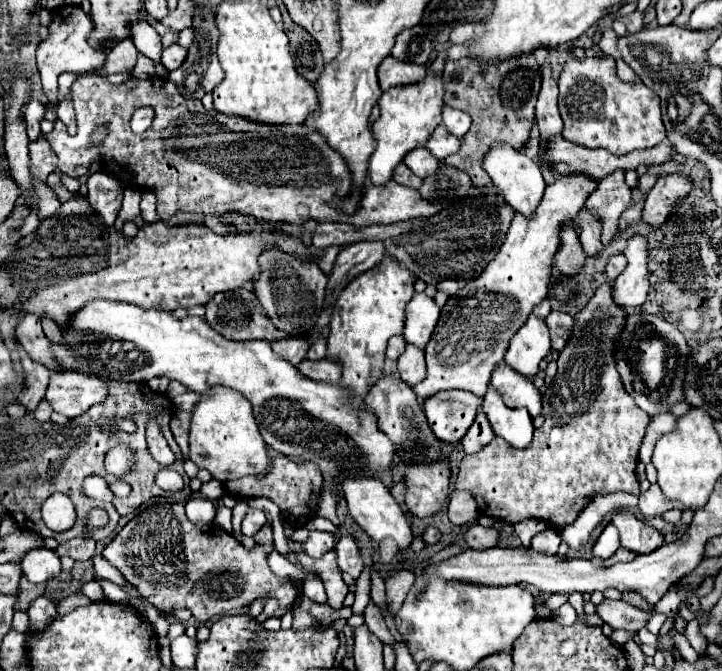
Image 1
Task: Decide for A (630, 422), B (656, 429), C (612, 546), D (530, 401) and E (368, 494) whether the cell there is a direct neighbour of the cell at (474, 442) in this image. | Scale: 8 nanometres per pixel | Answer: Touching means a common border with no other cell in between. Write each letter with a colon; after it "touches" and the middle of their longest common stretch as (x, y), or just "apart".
A: touches (482, 448)
B: apart
C: apart
D: apart
E: apart

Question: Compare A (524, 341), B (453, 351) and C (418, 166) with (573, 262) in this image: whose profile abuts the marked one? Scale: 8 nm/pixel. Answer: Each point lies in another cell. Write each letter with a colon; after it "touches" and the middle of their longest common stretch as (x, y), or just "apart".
A: apart
B: touches (560, 243)
C: apart

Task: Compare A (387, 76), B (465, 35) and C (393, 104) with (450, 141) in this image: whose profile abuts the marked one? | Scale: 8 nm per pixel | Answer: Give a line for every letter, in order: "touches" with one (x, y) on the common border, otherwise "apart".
A: apart
B: apart
C: touches (431, 133)

